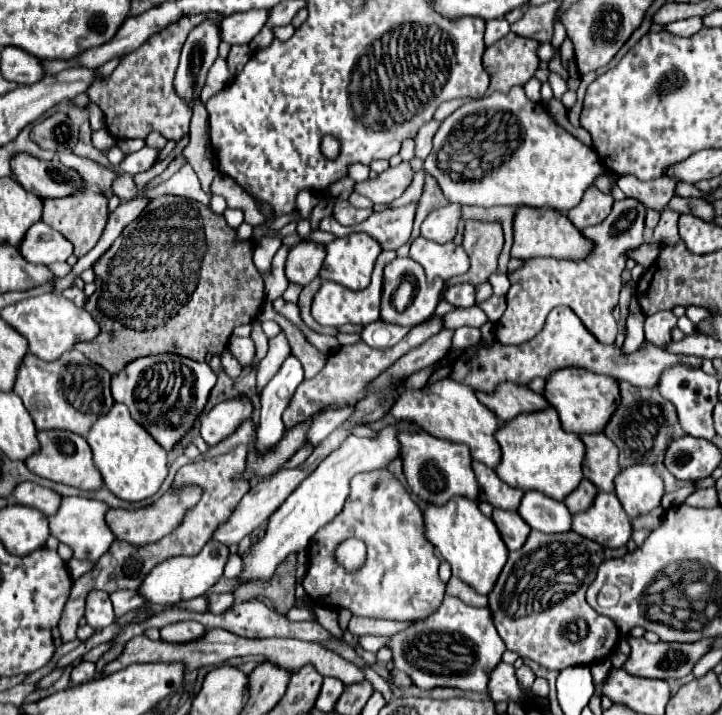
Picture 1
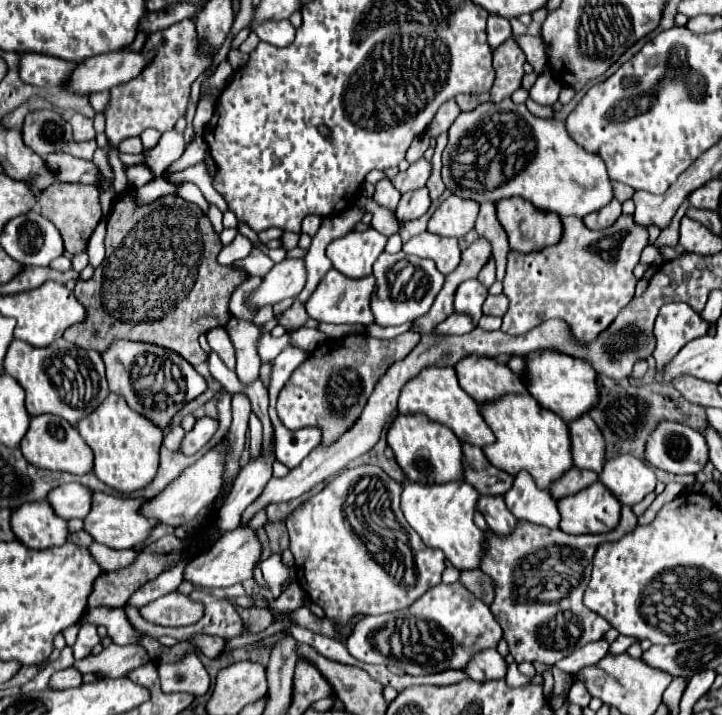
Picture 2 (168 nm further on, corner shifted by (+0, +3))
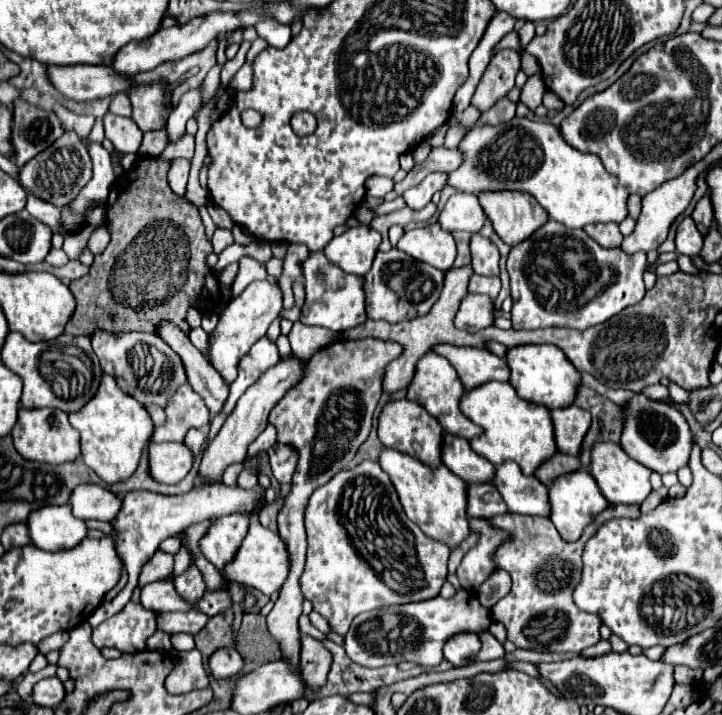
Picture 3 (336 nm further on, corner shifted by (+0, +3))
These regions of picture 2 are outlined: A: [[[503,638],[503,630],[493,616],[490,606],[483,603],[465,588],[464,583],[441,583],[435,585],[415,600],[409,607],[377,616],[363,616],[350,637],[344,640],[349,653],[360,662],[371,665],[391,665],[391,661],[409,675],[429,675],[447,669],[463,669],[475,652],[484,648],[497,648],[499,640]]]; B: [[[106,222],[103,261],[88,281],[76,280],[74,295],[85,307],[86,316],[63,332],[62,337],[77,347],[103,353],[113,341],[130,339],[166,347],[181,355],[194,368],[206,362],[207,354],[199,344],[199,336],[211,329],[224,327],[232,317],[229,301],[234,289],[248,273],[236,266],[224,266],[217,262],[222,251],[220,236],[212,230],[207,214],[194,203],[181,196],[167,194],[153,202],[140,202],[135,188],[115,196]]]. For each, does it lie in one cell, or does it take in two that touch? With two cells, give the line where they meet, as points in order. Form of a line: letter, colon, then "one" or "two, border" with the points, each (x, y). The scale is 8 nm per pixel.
A: one
B: one

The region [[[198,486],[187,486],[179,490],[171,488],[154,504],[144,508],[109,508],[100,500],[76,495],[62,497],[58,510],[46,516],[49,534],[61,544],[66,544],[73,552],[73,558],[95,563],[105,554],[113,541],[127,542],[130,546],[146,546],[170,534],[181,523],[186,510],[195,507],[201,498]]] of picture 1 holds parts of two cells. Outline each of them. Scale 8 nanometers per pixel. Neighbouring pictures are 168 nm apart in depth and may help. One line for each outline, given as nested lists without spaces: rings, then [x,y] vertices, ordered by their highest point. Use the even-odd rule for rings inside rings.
[[[187,486],[179,490],[171,488],[154,504],[144,508],[109,508],[104,521],[113,533],[115,541],[127,542],[130,546],[146,546],[146,544],[157,542],[163,536],[170,534],[181,523],[186,510],[195,507],[195,504],[201,498],[201,494],[202,490],[198,486]]]
[[[76,495],[62,497],[58,510],[50,516],[46,516],[49,525],[49,534],[54,536],[61,544],[66,544],[73,552],[73,558],[81,561],[95,563],[105,554],[111,543],[115,541],[113,533],[108,529],[105,519],[109,507],[100,500]]]

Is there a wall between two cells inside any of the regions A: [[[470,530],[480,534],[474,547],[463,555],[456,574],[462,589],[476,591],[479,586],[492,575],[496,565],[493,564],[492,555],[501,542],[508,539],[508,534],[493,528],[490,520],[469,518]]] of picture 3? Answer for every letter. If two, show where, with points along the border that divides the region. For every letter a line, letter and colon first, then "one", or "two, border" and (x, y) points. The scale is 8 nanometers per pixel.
A: one

